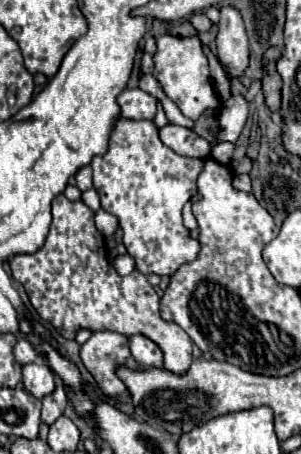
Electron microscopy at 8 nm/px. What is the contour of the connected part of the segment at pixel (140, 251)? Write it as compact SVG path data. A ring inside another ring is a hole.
M118 121L110 133L110 147L106 155L92 159L94 187L100 195L100 203L108 213L114 213L124 231L124 247L136 261L136 269L144 275L156 273L160 277L170 277L184 263L196 261L200 255L200 241L190 237L190 229L182 223L182 207L196 193L196 177L204 169L202 159L180 157L170 147L166 147L158 137L158 127L154 121Z

